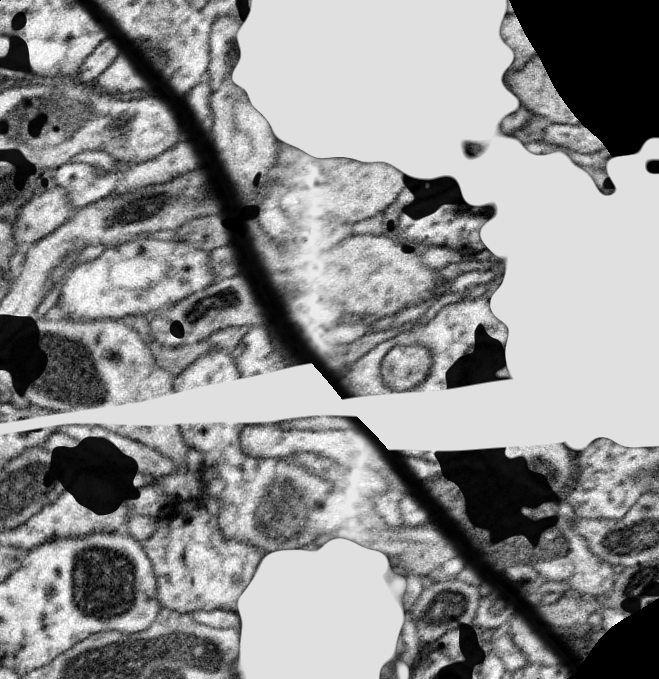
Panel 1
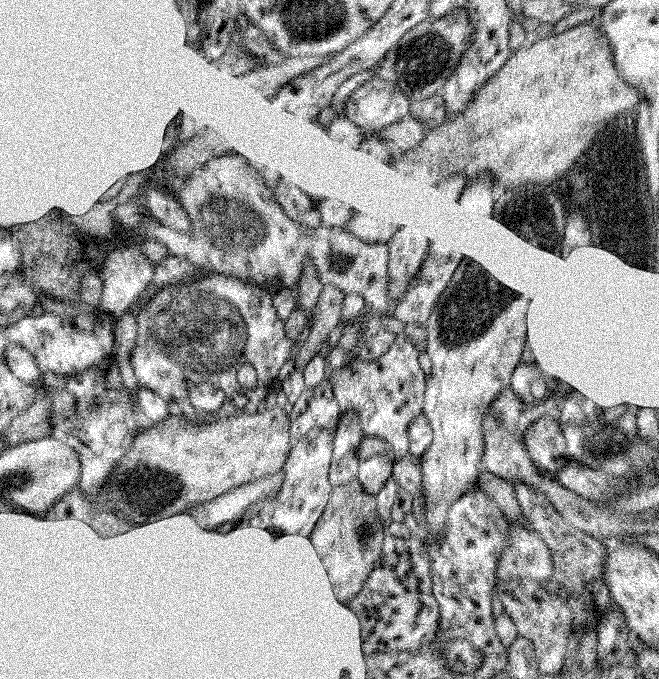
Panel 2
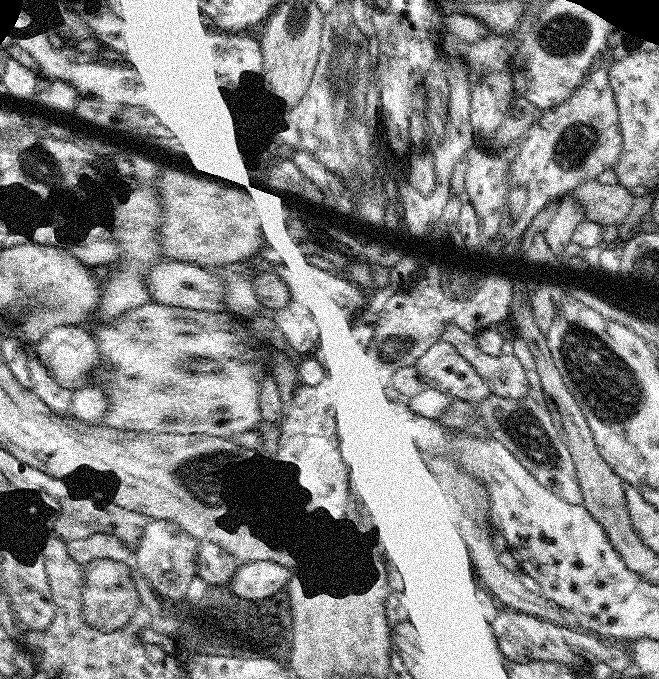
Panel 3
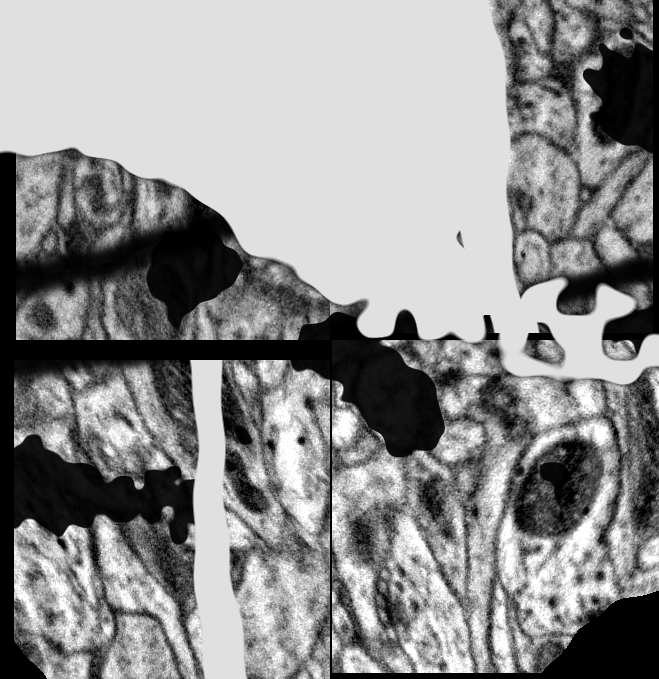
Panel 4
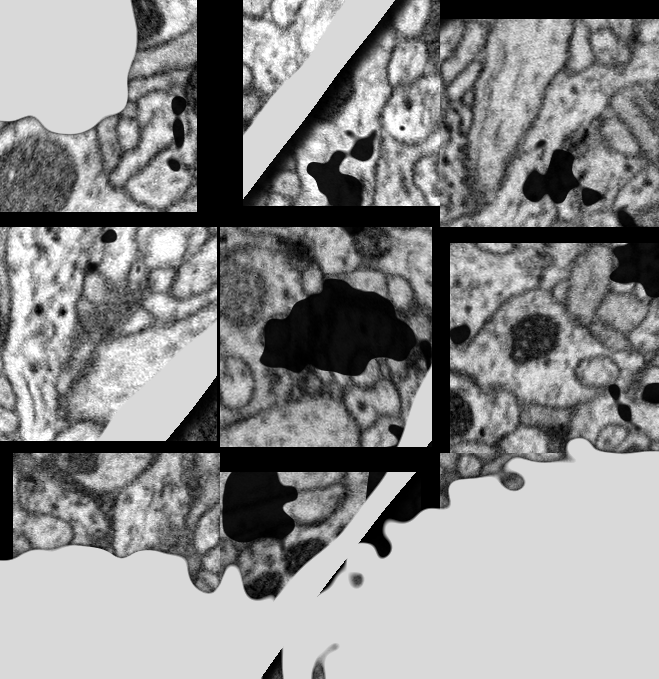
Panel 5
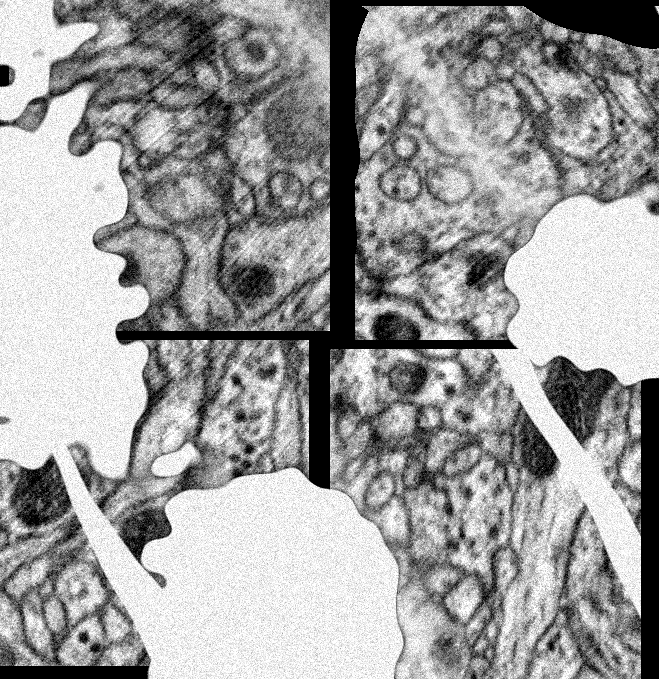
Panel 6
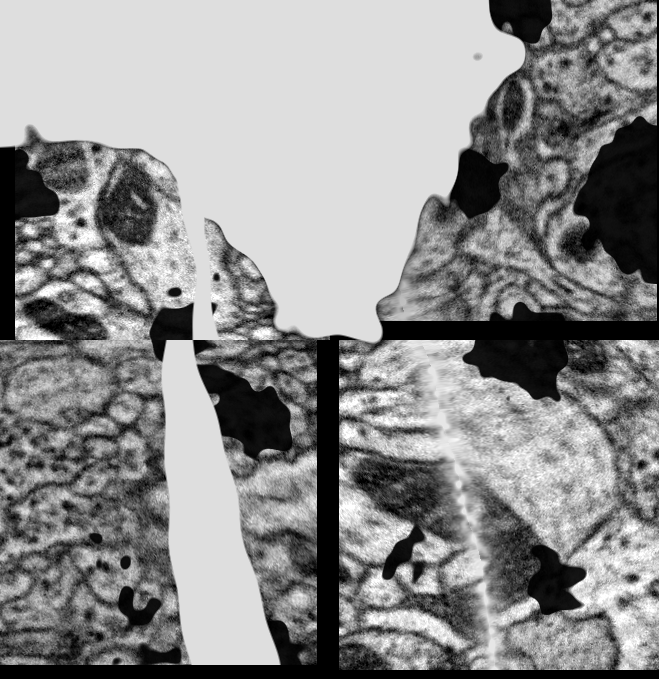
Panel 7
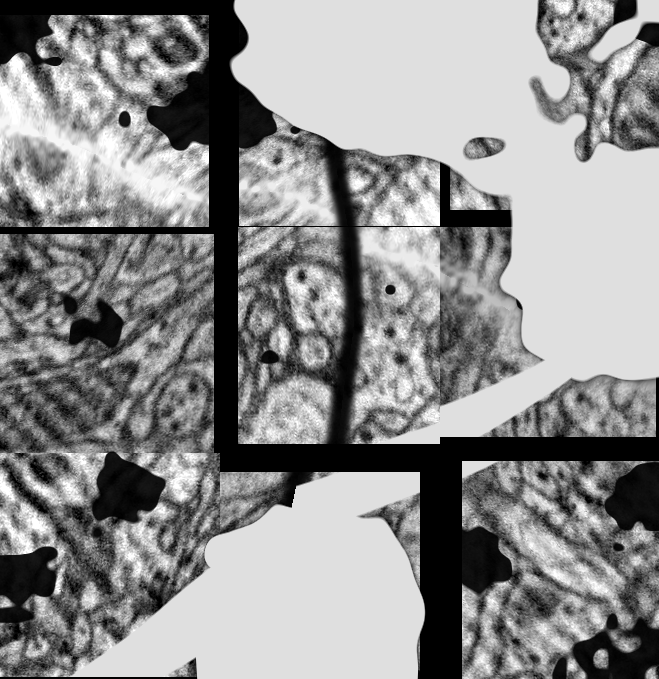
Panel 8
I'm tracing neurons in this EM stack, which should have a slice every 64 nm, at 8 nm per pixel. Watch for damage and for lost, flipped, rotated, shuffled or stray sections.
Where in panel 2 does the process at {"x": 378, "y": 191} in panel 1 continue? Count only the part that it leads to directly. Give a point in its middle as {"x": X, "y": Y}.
{"x": 348, "y": 537}

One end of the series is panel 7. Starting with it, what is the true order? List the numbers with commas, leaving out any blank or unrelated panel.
7, 2, 6, 5, 3, 4, 8, 1

